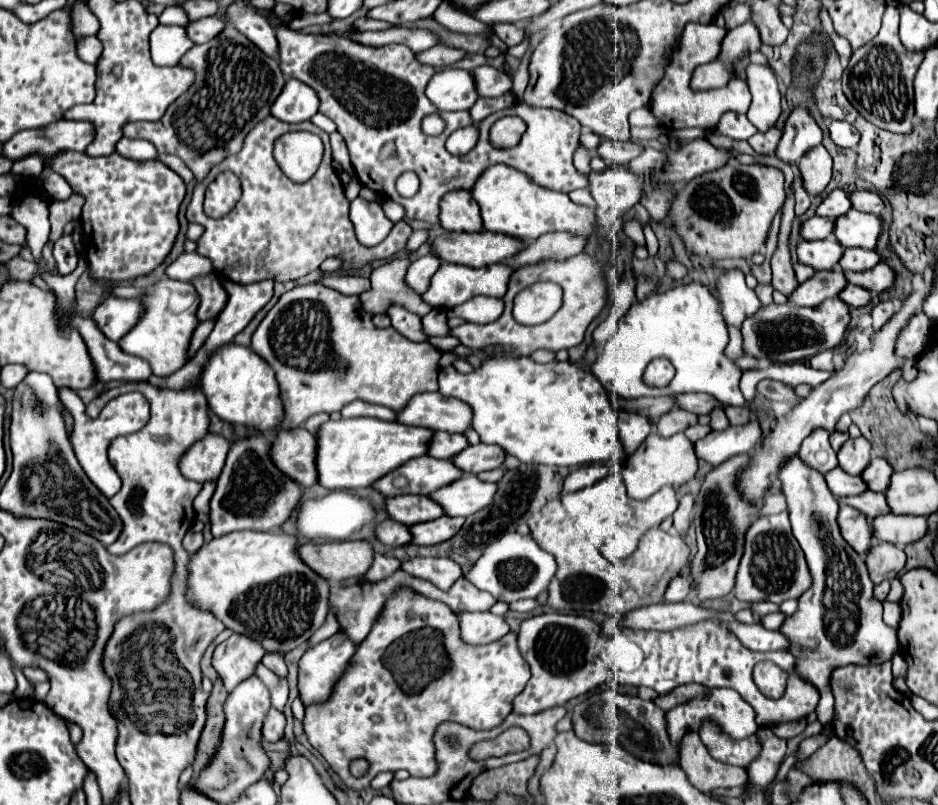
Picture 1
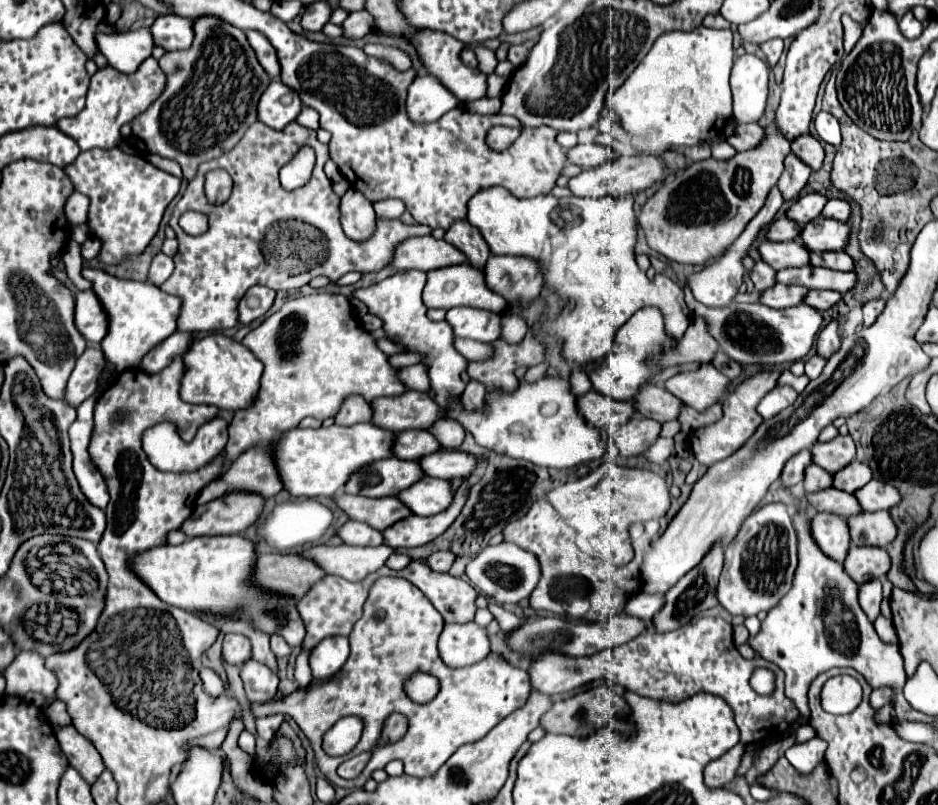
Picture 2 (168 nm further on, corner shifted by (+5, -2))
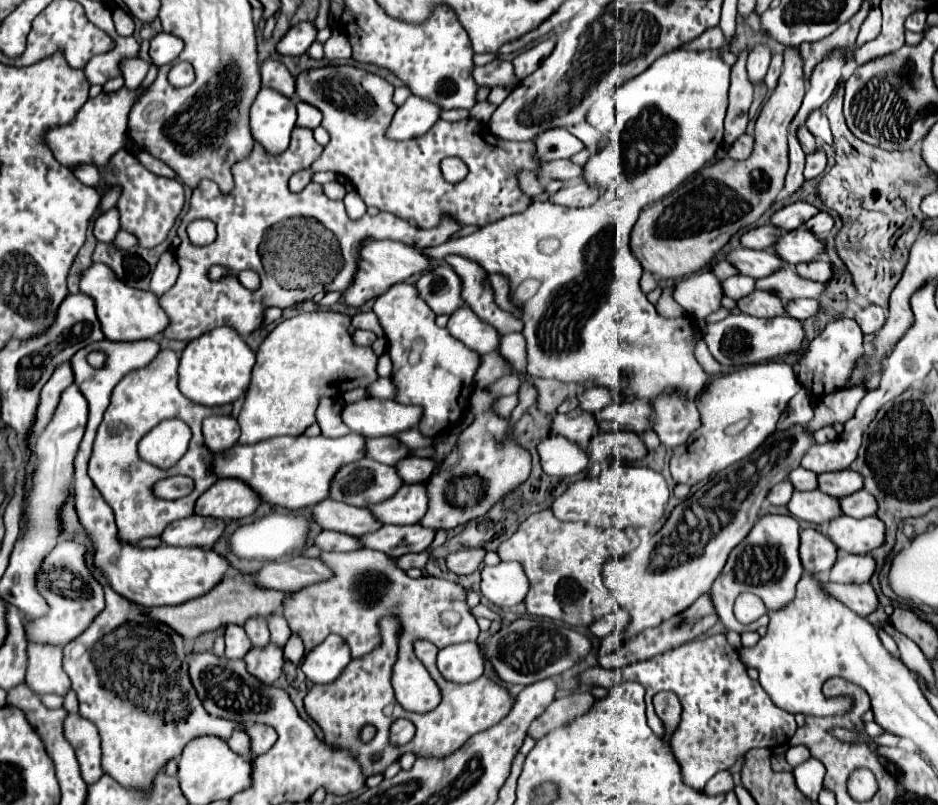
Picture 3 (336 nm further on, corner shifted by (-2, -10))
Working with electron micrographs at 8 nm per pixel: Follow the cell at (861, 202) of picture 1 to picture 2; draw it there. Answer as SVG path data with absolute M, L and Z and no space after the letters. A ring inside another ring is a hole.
M828 200L828 204L822 210L822 216L830 216L838 222L846 222L850 216L850 204L846 200Z

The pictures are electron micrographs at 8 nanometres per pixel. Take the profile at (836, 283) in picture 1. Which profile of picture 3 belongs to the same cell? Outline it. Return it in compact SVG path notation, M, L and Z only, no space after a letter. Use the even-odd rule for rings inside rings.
M755 290L753 294L741 298L737 304L745 314L753 314L757 318L775 318L787 314L785 302L777 294L765 290Z

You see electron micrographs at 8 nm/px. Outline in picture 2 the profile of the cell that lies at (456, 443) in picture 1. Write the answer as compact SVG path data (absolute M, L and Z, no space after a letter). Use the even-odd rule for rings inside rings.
M404 430L394 434L394 456L400 460L418 460L440 450L440 444L428 430Z

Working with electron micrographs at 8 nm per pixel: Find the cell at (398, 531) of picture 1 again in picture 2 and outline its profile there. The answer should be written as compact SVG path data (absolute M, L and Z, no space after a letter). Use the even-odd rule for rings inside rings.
M348 520L336 530L336 536L350 546L380 546L382 534L364 522Z

